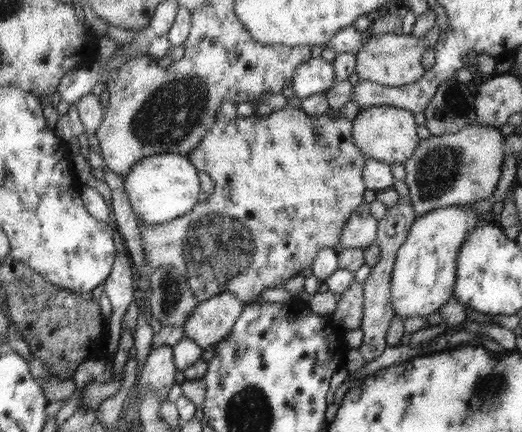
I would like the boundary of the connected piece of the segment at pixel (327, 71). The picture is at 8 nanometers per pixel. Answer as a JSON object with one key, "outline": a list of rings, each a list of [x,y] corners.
{"outline":[[[318,56],[299,65],[292,77],[291,87],[296,97],[304,99],[326,93],[335,83],[335,66]]]}

